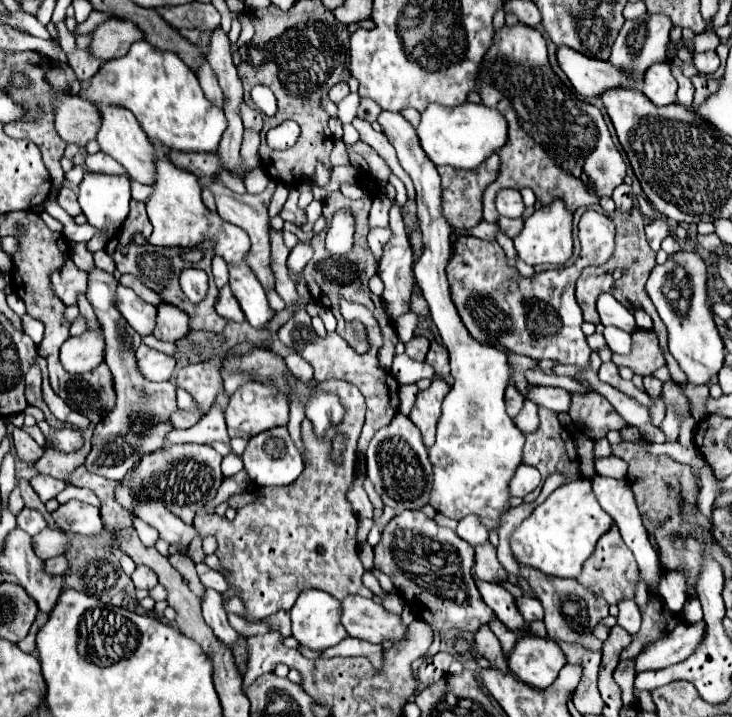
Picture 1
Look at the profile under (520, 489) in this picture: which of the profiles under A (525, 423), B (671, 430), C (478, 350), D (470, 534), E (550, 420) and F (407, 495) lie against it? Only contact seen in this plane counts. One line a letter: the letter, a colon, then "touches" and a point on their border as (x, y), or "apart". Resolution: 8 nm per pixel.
A: apart
B: apart
C: touches (511, 479)
D: apart
E: touches (538, 472)
F: apart

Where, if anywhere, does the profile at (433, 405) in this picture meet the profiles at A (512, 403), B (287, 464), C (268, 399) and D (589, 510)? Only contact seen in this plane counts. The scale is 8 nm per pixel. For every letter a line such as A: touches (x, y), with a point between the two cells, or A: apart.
A: apart
B: apart
C: apart
D: apart

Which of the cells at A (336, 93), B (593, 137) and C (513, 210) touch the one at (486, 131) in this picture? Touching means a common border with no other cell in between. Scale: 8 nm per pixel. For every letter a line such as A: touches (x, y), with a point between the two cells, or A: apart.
A: apart
B: touches (505, 121)
C: apart

